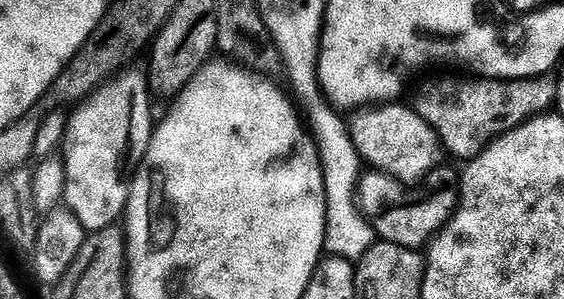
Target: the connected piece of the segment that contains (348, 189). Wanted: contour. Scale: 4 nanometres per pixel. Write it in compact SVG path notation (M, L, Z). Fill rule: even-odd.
M328 102L306 106L301 110L310 134L319 150L320 166L323 170L324 200L327 206L324 215L324 247L331 256L358 262L377 241L371 224L358 207L359 183L363 165L350 137L349 125Z

